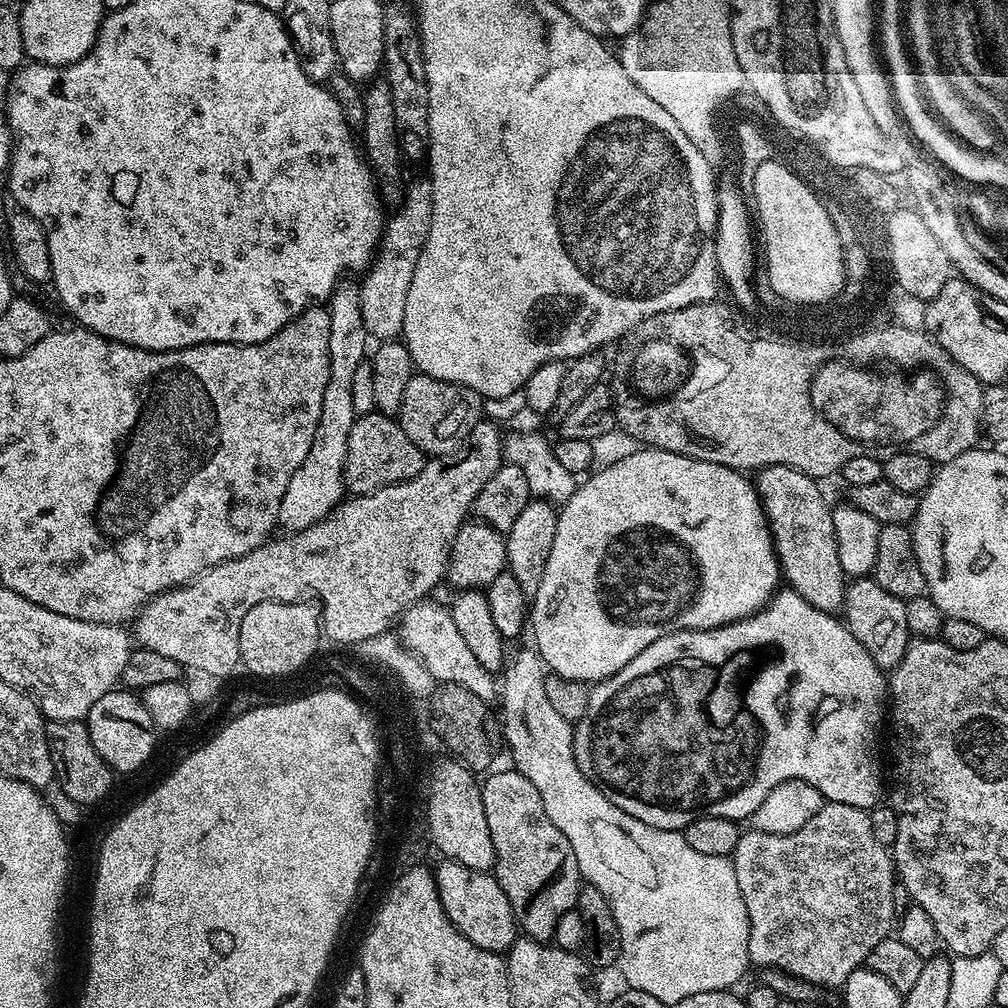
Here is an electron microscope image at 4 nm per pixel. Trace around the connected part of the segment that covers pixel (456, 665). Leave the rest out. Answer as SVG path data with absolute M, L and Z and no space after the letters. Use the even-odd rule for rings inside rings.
M425 598L404 611L398 621L401 643L420 658L437 682L466 686L466 690L478 694L478 698L495 701L495 696L496 699L498 696L497 677L488 672L486 666L478 662L478 658L474 658L474 650L470 650L470 646L466 646L466 641L462 639L462 630L454 626L451 611L434 601L435 599Z

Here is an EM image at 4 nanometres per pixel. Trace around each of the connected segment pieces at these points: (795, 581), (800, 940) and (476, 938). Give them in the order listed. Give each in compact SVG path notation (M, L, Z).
M775 464L769 468L759 469L754 483L760 495L760 503L764 506L764 516L768 520L768 528L772 532L772 545L776 548L776 559L780 561L780 570L787 587L792 588L810 606L823 612L839 613L844 607L844 590L846 577L842 570L842 562L838 562L838 542L834 538L834 518L832 508L824 497L813 477L802 474L785 464Z
M826 802L794 834L745 831L730 859L750 918L748 958L760 970L782 972L805 984L815 984L820 990L839 989L853 970L867 961L870 950L893 931L898 916L898 877L891 851L874 838L868 812L863 808Z
M444 860L435 865L438 898L450 918L450 922L474 946L493 950L507 950L518 939L516 916L508 906L506 894L500 891L495 875L478 870L461 868L458 862Z

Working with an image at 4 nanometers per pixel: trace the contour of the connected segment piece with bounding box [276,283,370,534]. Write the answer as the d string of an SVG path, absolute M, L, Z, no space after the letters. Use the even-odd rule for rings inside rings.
M341 283L334 291L332 291L330 299L326 304L328 313L330 314L330 382L326 382L326 394L322 398L322 418L318 422L318 430L314 434L314 442L310 446L310 454L306 454L306 462L302 462L302 466L298 466L298 470L294 470L294 478L290 478L290 486L286 486L286 494L282 494L282 506L278 510L276 515L276 523L283 529L285 533L291 534L294 532L301 532L303 528L308 528L312 524L316 524L319 520L324 519L329 512L333 512L335 508L339 508L342 501L346 496L346 489L344 487L344 463L346 462L346 446L348 445L348 439L350 438L350 430L352 429L352 423L356 421L358 413L354 410L354 397L353 397L353 383L354 374L358 371L358 366L362 366L366 362L366 353L369 351L368 343L370 343L370 337L368 331L364 328L362 322L362 306L360 305L360 290L355 283L344 284Z

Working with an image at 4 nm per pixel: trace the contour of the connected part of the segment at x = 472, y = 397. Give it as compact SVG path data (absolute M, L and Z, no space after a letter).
M414 374L410 382L406 382L406 390L402 393L398 423L406 438L410 438L410 442L414 442L414 446L421 448L429 457L445 456L448 452L453 452L464 441L466 434L470 434L470 430L474 430L474 426L480 423L482 419L480 411L484 407L486 404L482 397L466 386L439 380L433 376Z

